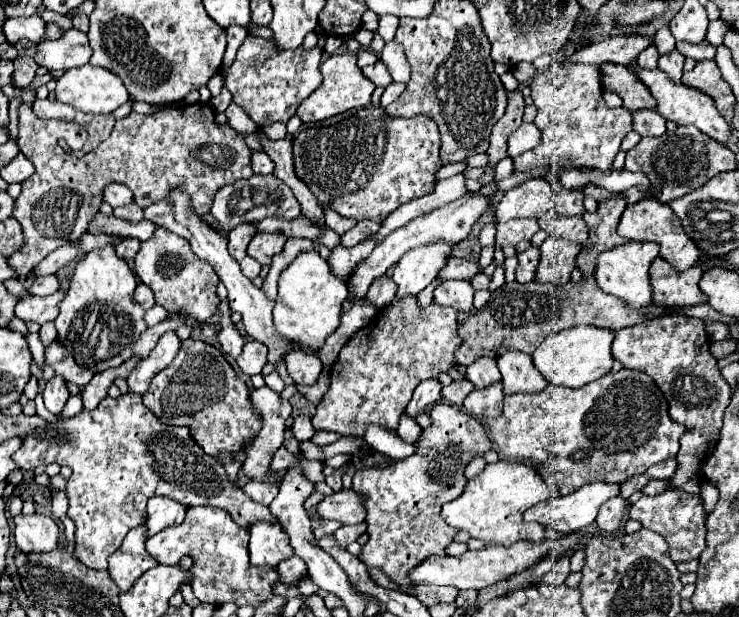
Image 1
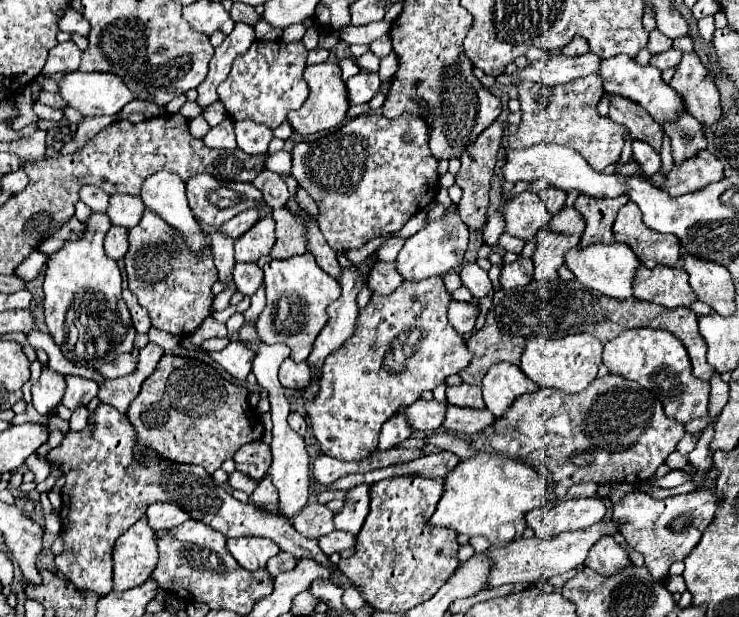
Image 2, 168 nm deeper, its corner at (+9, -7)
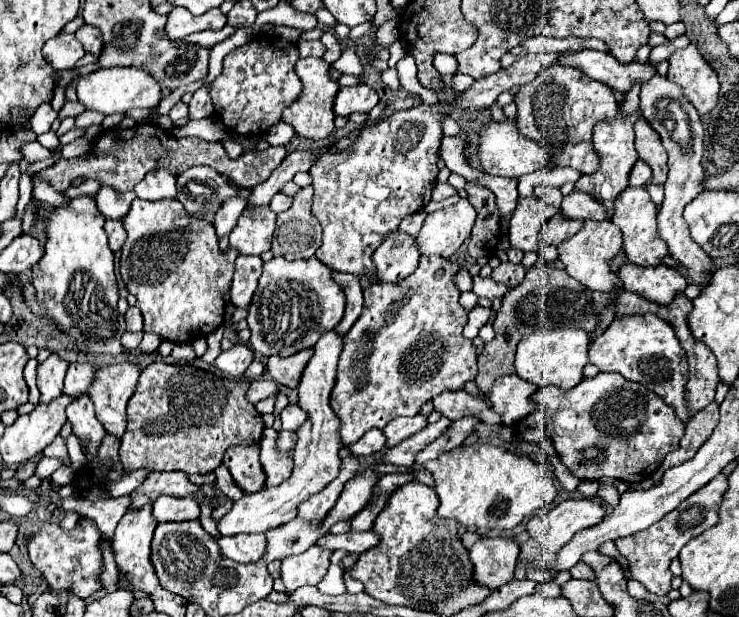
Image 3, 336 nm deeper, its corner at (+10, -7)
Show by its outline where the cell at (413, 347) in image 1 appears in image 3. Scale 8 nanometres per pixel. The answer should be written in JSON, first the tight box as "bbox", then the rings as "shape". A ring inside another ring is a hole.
{"bbox":[329,256,477,446],"shape":[[[421,256],[417,270],[411,276],[407,276],[405,280],[397,282],[395,286],[387,286],[387,284],[381,284],[381,282],[375,282],[371,288],[367,288],[363,292],[363,298],[365,298],[363,312],[361,312],[361,316],[357,318],[357,322],[351,326],[351,330],[343,338],[345,340],[345,346],[343,346],[343,352],[341,352],[341,358],[339,358],[337,380],[335,380],[335,386],[333,386],[333,392],[331,392],[331,402],[329,402],[331,408],[333,408],[333,412],[341,420],[339,434],[341,434],[343,446],[355,444],[371,428],[385,428],[397,416],[415,416],[421,410],[423,402],[435,398],[443,390],[459,390],[459,388],[463,388],[463,384],[467,380],[473,380],[475,378],[475,374],[477,374],[477,352],[475,352],[475,346],[471,344],[471,340],[463,338],[463,334],[461,334],[461,330],[465,326],[465,310],[459,306],[459,294],[461,292],[457,290],[457,286],[451,280],[457,270],[459,270],[459,264],[453,262],[453,260],[445,262],[443,258],[437,258],[437,256]]]}

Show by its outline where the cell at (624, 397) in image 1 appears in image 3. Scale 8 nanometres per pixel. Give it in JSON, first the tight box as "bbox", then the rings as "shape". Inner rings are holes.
{"bbox":[511,372,685,484],"shape":[[[599,372],[595,378],[583,378],[573,390],[561,390],[557,386],[539,388],[531,400],[535,410],[531,410],[523,420],[515,422],[511,426],[513,432],[525,442],[533,442],[537,436],[547,436],[553,440],[559,460],[567,466],[569,474],[581,480],[599,480],[601,476],[611,476],[627,484],[635,484],[649,478],[661,466],[665,456],[679,448],[685,428],[685,424],[675,418],[673,408],[667,406],[657,394],[639,382],[625,380],[621,374]]]}

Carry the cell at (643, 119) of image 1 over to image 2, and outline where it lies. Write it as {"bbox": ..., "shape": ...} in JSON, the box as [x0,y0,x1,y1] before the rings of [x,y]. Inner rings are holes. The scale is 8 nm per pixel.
{"bbox":[632,140,660,178],"shape":[[[634,140],[632,144],[632,152],[636,162],[640,164],[640,174],[642,178],[650,178],[652,174],[656,174],[660,170],[660,156],[656,154],[656,150],[652,146],[648,146],[646,142]]]}

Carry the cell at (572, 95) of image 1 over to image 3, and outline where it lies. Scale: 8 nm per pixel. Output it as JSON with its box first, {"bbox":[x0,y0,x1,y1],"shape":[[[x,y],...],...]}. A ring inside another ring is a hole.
{"bbox":[515,66,619,174],"shape":[[[549,66],[533,82],[521,86],[515,94],[517,130],[525,138],[541,142],[549,154],[557,154],[557,166],[571,166],[581,174],[599,170],[599,154],[593,148],[593,128],[603,120],[617,116],[619,108],[609,86],[591,80],[577,68]]]}

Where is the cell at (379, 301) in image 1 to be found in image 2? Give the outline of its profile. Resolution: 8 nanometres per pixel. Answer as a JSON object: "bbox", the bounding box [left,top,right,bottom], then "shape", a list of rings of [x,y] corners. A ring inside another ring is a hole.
{"bbox":[368,260,402,294],"shape":[[[378,260],[368,274],[368,282],[370,282],[370,290],[378,292],[378,294],[392,294],[400,284],[402,284],[402,276],[398,274],[396,262],[382,262]]]}

